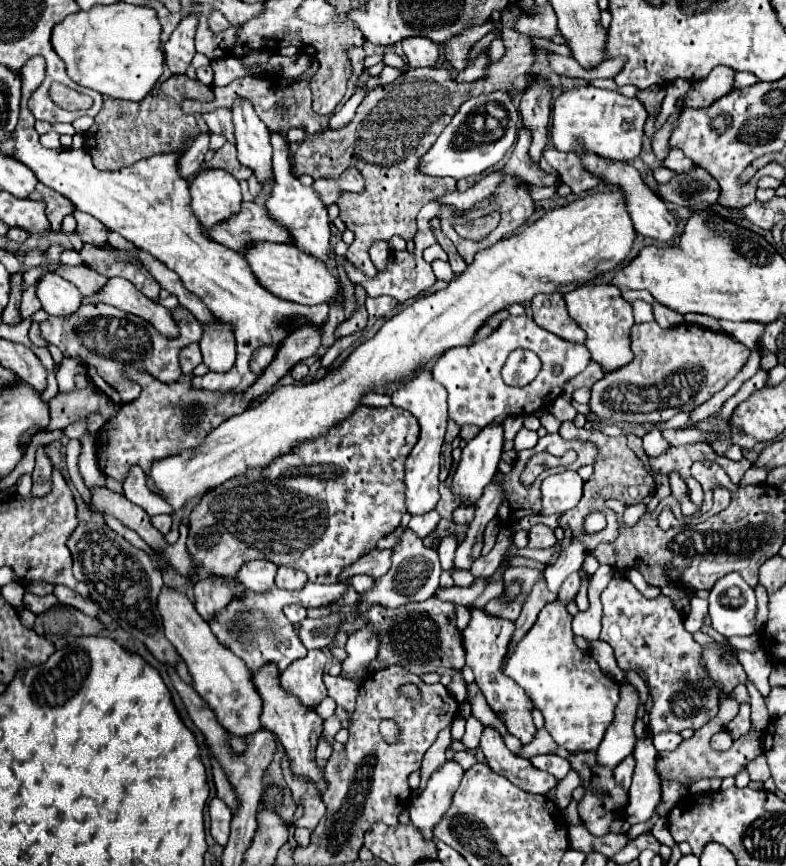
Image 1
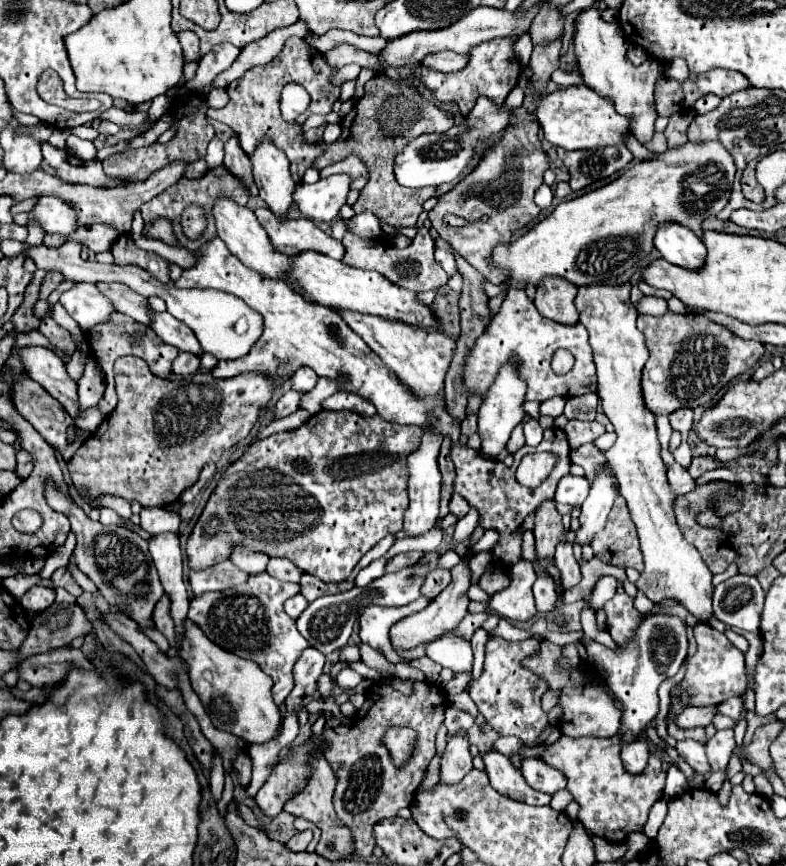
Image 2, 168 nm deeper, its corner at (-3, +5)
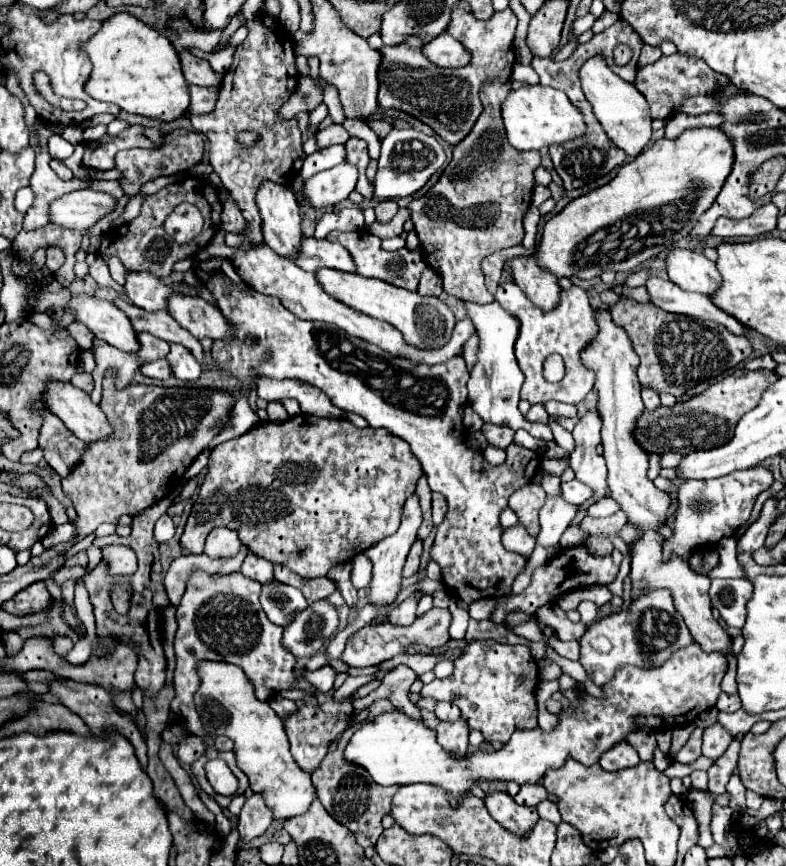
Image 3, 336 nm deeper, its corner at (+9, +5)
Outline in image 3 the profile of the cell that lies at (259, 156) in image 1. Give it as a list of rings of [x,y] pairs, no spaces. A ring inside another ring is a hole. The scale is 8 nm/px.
[[[273,181],[261,183],[257,205],[263,219],[265,243],[285,259],[295,259],[301,251],[301,215],[291,187]]]

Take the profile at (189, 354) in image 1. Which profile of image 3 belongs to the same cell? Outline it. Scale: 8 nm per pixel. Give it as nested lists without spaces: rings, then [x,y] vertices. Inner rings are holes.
[[[157,359],[157,361],[151,361],[151,363],[147,363],[147,365],[141,365],[139,371],[141,371],[145,377],[151,377],[151,379],[169,379],[169,377],[171,377],[167,359]]]

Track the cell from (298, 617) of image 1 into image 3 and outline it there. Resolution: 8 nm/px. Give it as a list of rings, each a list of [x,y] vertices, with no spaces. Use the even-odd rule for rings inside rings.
[[[277,581],[263,585],[259,601],[269,621],[279,627],[287,627],[297,613],[309,607],[305,595],[299,589]]]

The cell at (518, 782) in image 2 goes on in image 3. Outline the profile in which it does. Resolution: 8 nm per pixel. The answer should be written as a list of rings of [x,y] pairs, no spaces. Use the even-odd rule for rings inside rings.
[[[493,793],[485,799],[487,811],[497,823],[501,823],[515,837],[527,837],[533,825],[539,821],[539,813],[533,807],[521,807],[513,803],[513,797],[507,793]]]

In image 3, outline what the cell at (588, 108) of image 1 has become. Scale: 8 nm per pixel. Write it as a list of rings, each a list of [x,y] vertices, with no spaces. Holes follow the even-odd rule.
[[[523,85],[519,89],[511,89],[507,99],[501,103],[501,117],[511,147],[519,151],[529,151],[529,149],[539,151],[541,147],[549,147],[553,143],[565,143],[585,133],[583,115],[567,99],[567,95],[559,89],[543,85]]]

